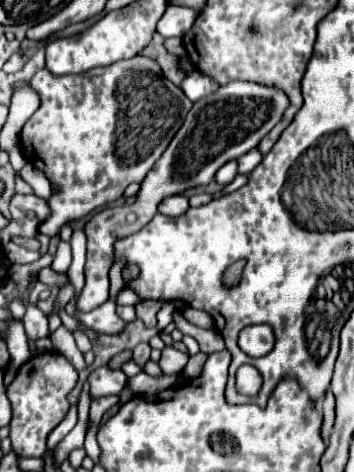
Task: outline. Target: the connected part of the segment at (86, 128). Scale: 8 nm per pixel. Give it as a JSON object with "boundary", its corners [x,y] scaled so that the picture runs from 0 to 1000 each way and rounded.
{"boundary":[[[373,121],[311,142],[282,142],[243,150],[232,159],[141,159],[113,146],[90,163],[85,180],[113,197],[113,231],[68,261],[56,278],[56,311],[79,345],[119,358],[141,388],[169,396],[169,409],[136,422],[141,456],[113,472],[107,494],[153,502],[181,472],[243,460],[277,439],[294,439],[350,413],[367,388],[395,388],[407,371],[429,358],[446,333],[475,311],[480,294],[503,278],[514,252],[542,227],[542,214],[514,201],[508,184],[480,176],[441,129],[418,121]]]}

